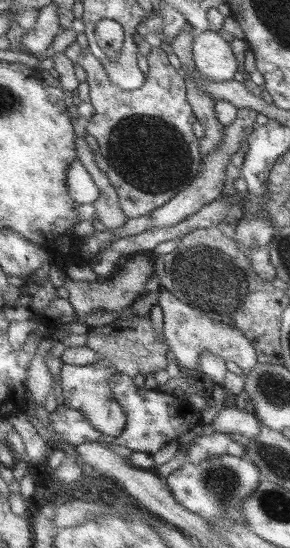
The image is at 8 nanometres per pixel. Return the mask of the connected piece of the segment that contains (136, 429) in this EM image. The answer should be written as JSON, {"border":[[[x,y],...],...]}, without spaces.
{"border":[[[115,373],[109,379],[109,389],[121,407],[121,413],[123,413],[121,429],[123,431],[117,437],[111,437],[111,439],[103,437],[103,439],[115,445],[123,445],[129,451],[141,451],[147,455],[155,455],[171,441],[179,441],[185,433],[193,431],[195,427],[203,427],[207,423],[207,419],[197,409],[193,409],[187,401],[183,399],[179,401],[177,397],[165,395],[159,389],[153,389],[153,391],[137,389],[137,385],[133,385],[133,379],[127,375]]]}

